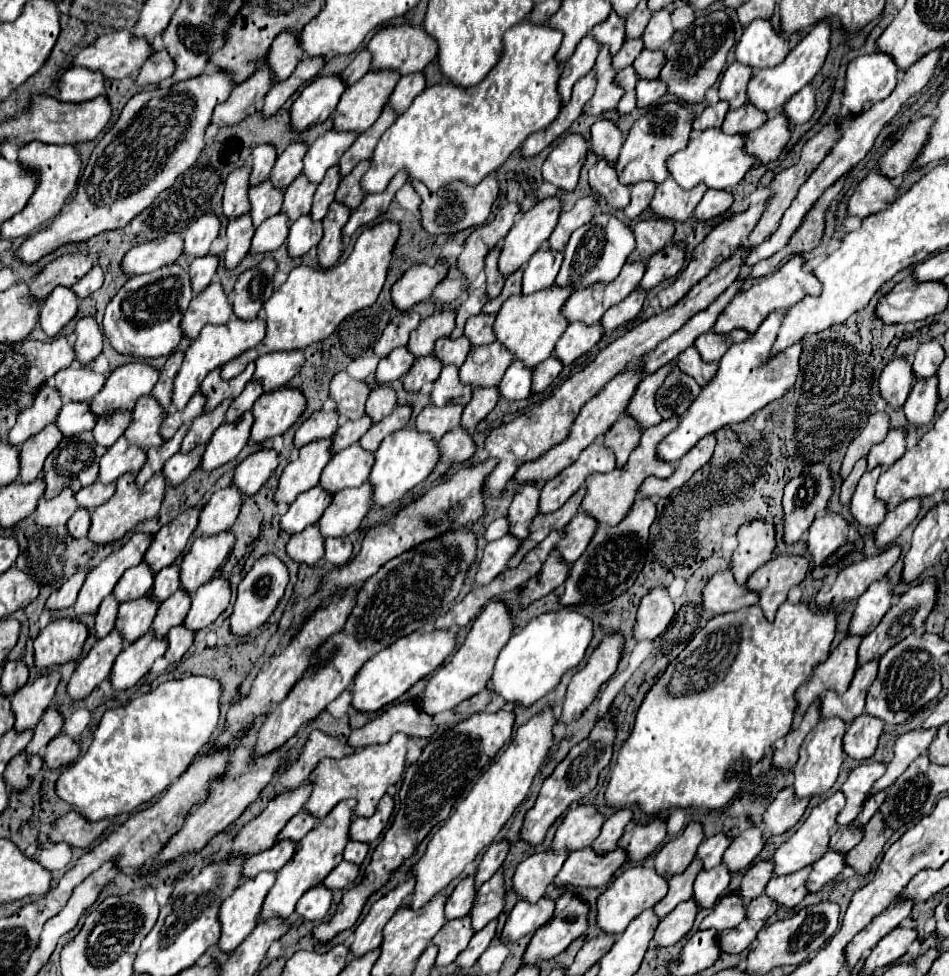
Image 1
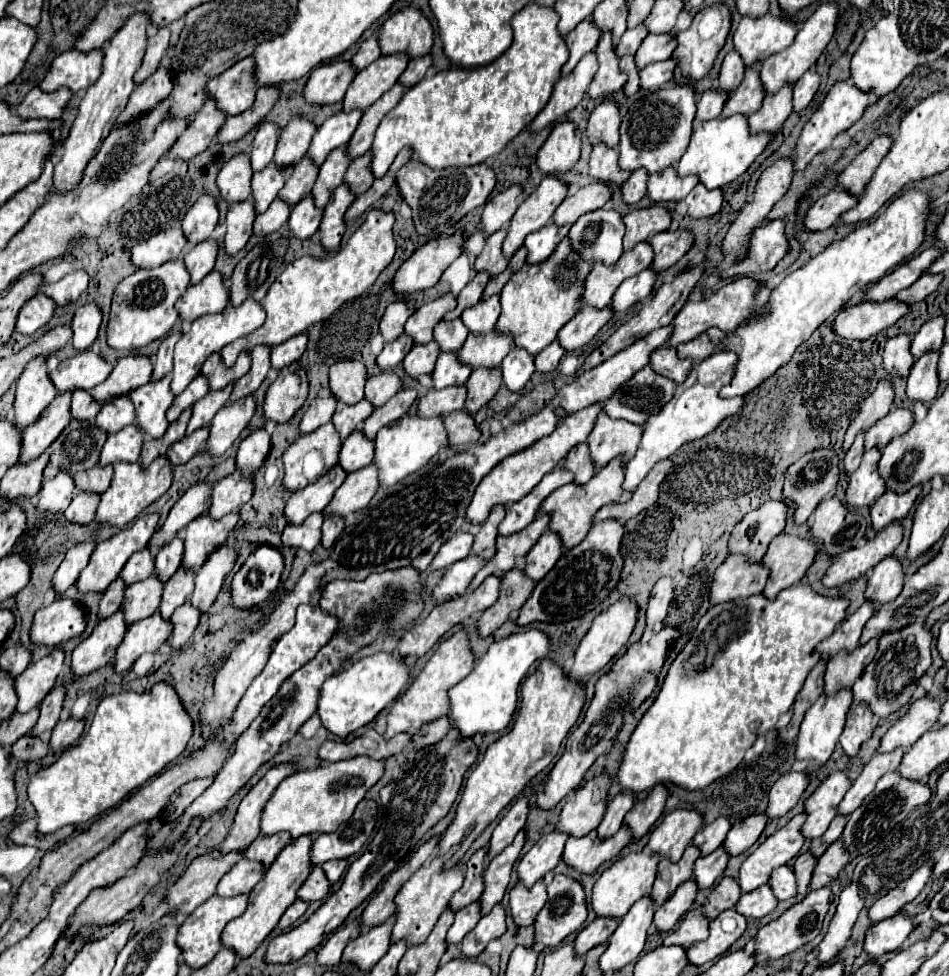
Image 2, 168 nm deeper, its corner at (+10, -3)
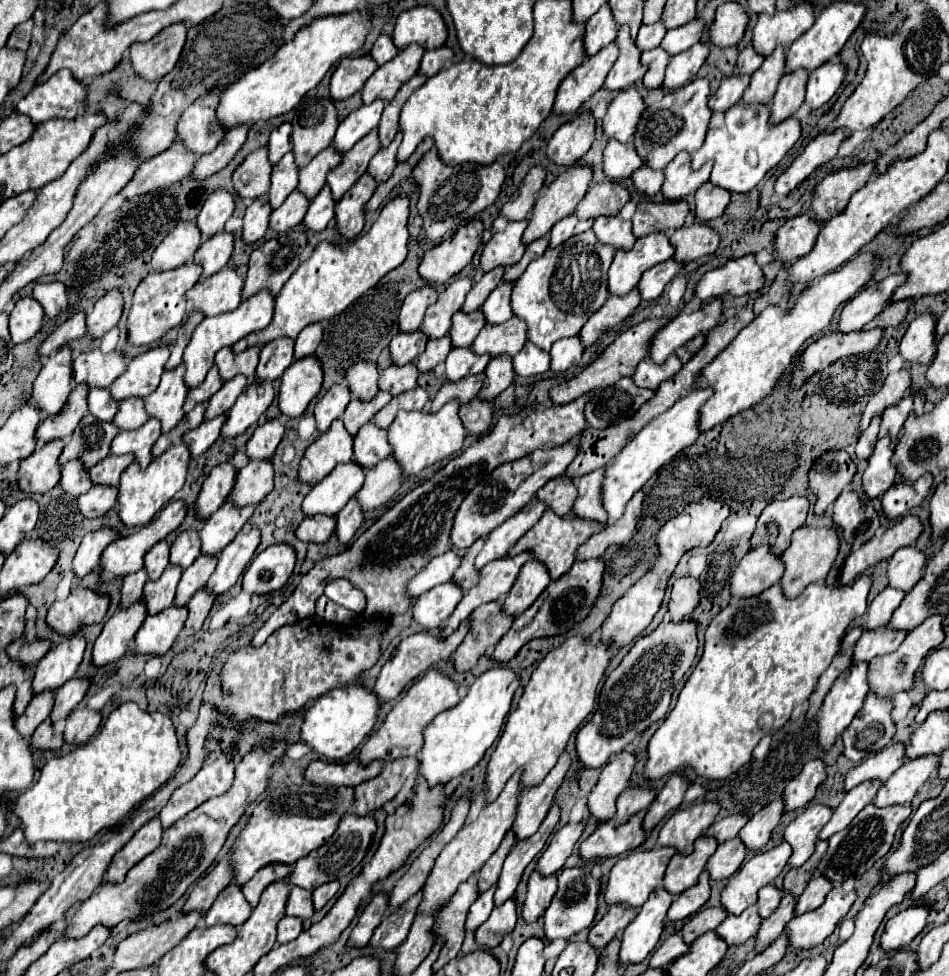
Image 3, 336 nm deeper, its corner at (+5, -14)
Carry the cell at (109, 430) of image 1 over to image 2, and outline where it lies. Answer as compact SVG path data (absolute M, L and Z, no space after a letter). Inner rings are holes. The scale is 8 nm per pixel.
M118 396L102 404L102 410L98 412L94 424L100 424L100 428L104 428L108 434L114 434L134 422L136 422L136 412L132 400L128 396Z

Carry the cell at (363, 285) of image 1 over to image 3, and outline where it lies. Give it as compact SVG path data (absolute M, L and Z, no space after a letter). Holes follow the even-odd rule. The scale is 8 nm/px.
M399 197L389 201L377 221L371 225L371 229L357 237L355 241L347 241L341 245L331 243L319 243L311 255L309 261L301 263L295 275L283 285L281 293L275 299L275 313L273 321L257 333L251 333L243 337L239 343L235 343L233 353L241 353L255 345L267 345L271 339L289 337L297 339L297 335L311 323L329 321L335 315L343 313L359 295L375 287L387 271L399 267L407 257L407 217L409 217L409 199Z

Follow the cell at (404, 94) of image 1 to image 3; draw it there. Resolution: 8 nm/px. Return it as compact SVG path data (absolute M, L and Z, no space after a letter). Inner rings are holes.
M439 47L439 49L433 49L433 51L425 51L417 75L423 75L423 77L437 75L445 65L449 65L451 57L453 57L453 51L449 47Z

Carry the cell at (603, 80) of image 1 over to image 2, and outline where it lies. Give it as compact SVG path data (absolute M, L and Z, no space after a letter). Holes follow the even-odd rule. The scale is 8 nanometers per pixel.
M604 32L598 46L596 46L596 54L598 54L598 72L594 74L594 80L590 84L590 98L604 98L616 90L620 90L628 76L624 72L620 72L618 68L618 56L614 52L614 44L612 44L612 32Z

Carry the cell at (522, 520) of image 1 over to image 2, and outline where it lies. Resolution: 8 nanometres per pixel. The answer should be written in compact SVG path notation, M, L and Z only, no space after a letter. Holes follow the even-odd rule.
M492 508L490 516L482 524L480 532L474 536L474 544L470 554L480 554L484 560L490 560L494 556L494 542L496 542L496 532L498 532L498 520L502 520L504 508Z

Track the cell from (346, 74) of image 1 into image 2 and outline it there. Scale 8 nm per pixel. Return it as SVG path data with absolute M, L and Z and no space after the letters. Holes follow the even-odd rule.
M370 36L368 40L364 40L362 44L360 44L360 48L358 48L358 52L354 54L354 58L352 58L352 64L358 68L358 70L362 70L362 68L366 68L370 62L374 62L376 58L380 58L380 46L378 46L378 38L376 36Z

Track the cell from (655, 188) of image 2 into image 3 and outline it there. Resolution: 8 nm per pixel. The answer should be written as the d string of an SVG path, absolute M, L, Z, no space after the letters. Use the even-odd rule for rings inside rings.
M679 153L665 167L663 173L665 173L665 181L663 181L661 193L663 193L665 201L679 201L679 199L693 195L703 183L709 181L711 163L707 163L699 171L693 171L691 169L691 157L687 153Z

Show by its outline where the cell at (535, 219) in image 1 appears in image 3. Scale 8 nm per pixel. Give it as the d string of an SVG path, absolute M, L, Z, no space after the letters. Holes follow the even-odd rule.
M571 167L565 169L547 189L547 193L537 199L533 207L533 215L523 233L523 243L529 245L535 239L545 237L551 227L563 217L571 215L579 201L585 197L587 187L591 183L589 167Z

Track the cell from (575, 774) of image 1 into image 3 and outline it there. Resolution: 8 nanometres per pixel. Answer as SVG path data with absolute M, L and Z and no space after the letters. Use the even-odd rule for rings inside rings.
M693 621L661 623L653 633L635 641L621 665L609 673L601 695L599 707L591 721L577 733L577 759L583 769L603 767L613 753L623 751L639 731L645 731L655 721L663 719L675 683L683 679L697 655L697 635Z

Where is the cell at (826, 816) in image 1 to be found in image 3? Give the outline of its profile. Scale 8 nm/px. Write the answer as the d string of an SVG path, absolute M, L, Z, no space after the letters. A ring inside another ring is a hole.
M787 841L765 853L757 853L755 857L751 857L729 879L727 887L721 893L721 905L733 915L739 915L747 907L755 905L757 891L763 885L775 881L775 877L787 867L789 857L791 857L791 845Z

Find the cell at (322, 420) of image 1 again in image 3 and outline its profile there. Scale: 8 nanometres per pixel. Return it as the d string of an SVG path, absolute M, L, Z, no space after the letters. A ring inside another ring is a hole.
M333 385L325 397L315 405L315 419L319 433L325 433L335 419L341 419L347 403L351 401L351 393L345 385Z

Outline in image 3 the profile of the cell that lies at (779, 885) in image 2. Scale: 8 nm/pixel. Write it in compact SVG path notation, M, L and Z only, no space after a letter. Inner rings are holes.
M773 883L759 889L759 901L757 901L759 903L759 915L767 919L773 911L777 911L781 899L783 899L783 889L777 889Z

